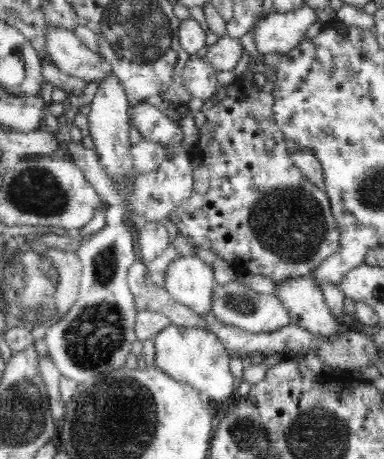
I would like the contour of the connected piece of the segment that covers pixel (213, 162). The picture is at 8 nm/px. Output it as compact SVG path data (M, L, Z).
M252 68L247 69L226 88L217 87L214 96L204 101L201 111L206 116L206 121L199 128L199 139L197 142L198 151L200 151L200 167L204 167L206 173L193 172L192 195L185 203L177 205L168 219L176 225L178 233L191 237L198 248L209 249L212 253L216 253L216 255L225 259L237 275L263 275L271 277L275 283L280 283L288 278L308 276L312 271L316 271L322 261L336 253L336 250L339 248L341 235L338 229L336 229L330 200L326 192L316 187L311 181L308 181L291 159L291 152L286 148L286 139L283 137L279 127L277 127L275 119L273 119L274 95L254 82L254 74Z

